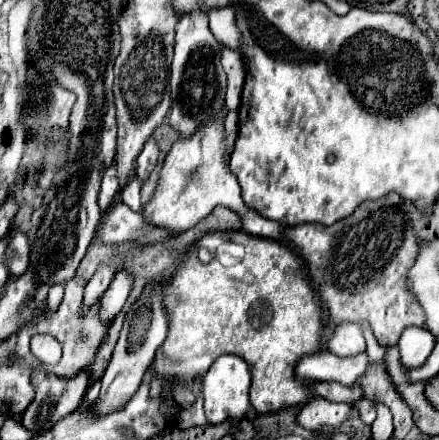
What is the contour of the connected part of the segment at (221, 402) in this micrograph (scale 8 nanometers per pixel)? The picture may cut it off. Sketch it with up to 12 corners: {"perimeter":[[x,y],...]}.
{"perimeter":[[219,356],[201,380],[209,422],[241,420],[251,374],[243,358]]}

